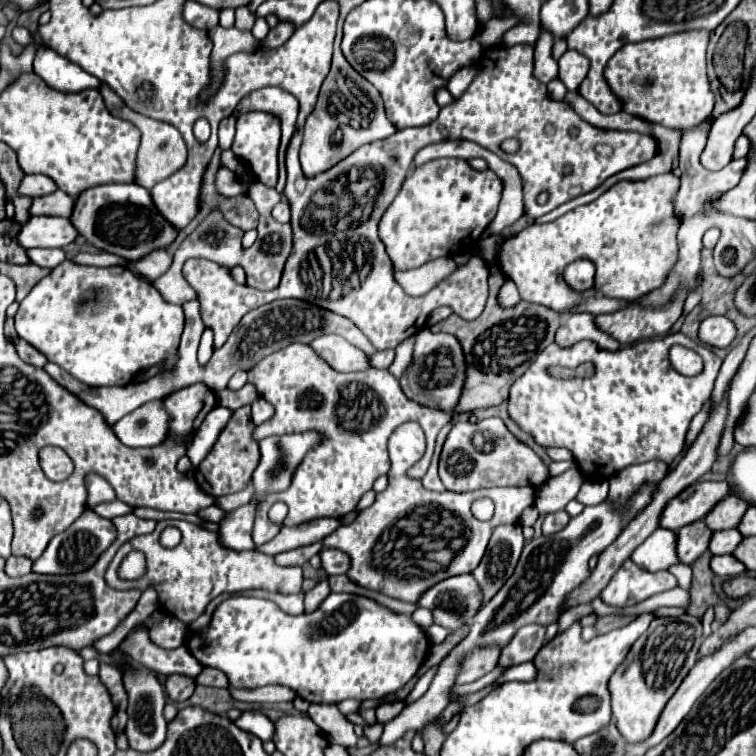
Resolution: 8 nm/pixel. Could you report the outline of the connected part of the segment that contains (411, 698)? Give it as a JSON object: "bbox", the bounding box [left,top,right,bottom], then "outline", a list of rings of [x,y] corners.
{"bbox":[406,668,436,704],"outline":[[[432,668],[430,672],[426,672],[418,682],[416,682],[416,686],[412,688],[412,692],[406,696],[406,704],[412,704],[412,702],[416,702],[426,690],[428,690],[428,686],[430,686],[430,682],[432,682],[432,678],[434,678],[434,674],[436,674],[436,668]]]}

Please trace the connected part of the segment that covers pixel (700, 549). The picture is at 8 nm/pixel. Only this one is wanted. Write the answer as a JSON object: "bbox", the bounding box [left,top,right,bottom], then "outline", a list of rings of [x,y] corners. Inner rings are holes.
{"bbox":[678,520,714,564],"outline":[[[698,520],[698,522],[688,524],[682,530],[678,530],[678,556],[680,556],[680,562],[692,564],[694,560],[698,560],[708,550],[712,534],[714,532],[706,526],[704,520]]]}

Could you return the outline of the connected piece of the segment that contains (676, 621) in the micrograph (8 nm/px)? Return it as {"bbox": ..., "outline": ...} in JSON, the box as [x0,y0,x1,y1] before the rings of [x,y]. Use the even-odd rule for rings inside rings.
{"bbox":[608,614,702,744],"outline":[[[688,614],[676,618],[656,618],[650,628],[634,642],[626,660],[620,664],[608,684],[612,694],[614,724],[628,744],[638,744],[650,738],[666,702],[694,666],[700,644],[702,620]]]}

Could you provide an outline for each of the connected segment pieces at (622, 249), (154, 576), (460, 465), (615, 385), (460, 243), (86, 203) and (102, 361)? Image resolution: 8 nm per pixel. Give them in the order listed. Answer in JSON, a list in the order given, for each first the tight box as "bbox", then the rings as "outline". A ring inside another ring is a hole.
[{"bbox":[498,172,680,312],"outline":[[[672,172],[638,182],[616,182],[592,204],[578,206],[576,210],[564,214],[564,218],[550,224],[532,224],[518,232],[518,236],[510,236],[502,244],[498,264],[518,286],[522,300],[544,304],[556,312],[562,310],[562,292],[566,292],[564,268],[582,258],[596,264],[596,286],[600,294],[636,300],[658,288],[678,258],[676,228],[680,226],[680,218],[674,214],[670,204],[670,198],[676,194],[678,186],[680,178]],[[512,256],[518,262],[512,262]],[[548,280],[552,280],[550,286]]]},{"bbox":[104,520,302,638],"outline":[[[164,520],[158,522],[154,532],[146,534],[146,536],[138,536],[132,538],[130,542],[124,542],[122,548],[116,552],[116,556],[112,558],[104,578],[106,584],[110,584],[112,588],[118,590],[148,590],[154,588],[158,594],[158,602],[174,616],[178,618],[184,626],[186,626],[186,638],[192,634],[190,624],[206,610],[206,606],[210,604],[210,600],[214,600],[216,596],[224,594],[224,592],[244,592],[250,588],[264,588],[270,592],[278,592],[278,594],[294,594],[302,588],[302,568],[298,566],[278,566],[272,562],[274,558],[262,554],[262,552],[234,552],[226,546],[222,546],[222,542],[218,540],[218,532],[210,532],[198,524],[190,524],[184,520]],[[166,526],[176,526],[182,532],[182,540],[176,548],[164,548],[158,542],[160,530],[164,530]],[[132,550],[142,550],[146,554],[146,562],[148,562],[148,572],[144,578],[140,580],[120,580],[116,570],[120,560]]]},{"bbox":[440,418,550,492],"outline":[[[486,418],[480,422],[456,422],[444,442],[440,454],[440,480],[446,490],[470,492],[492,486],[530,486],[540,488],[550,480],[550,470],[542,458],[520,442],[502,422],[502,418]]]},{"bbox":[508,332,722,480],"outline":[[[682,332],[624,346],[616,352],[598,350],[598,346],[594,346],[594,342],[590,340],[576,342],[566,350],[562,350],[562,346],[550,344],[538,354],[536,362],[512,384],[508,412],[512,420],[518,422],[520,428],[530,432],[540,446],[562,446],[572,450],[574,460],[578,462],[578,468],[582,470],[582,476],[586,480],[606,480],[606,476],[610,478],[630,464],[642,464],[650,460],[662,460],[670,464],[684,448],[690,420],[702,410],[702,406],[710,398],[720,366],[722,360],[710,348],[694,342]],[[674,344],[682,344],[702,356],[704,370],[698,376],[682,376],[672,368],[668,360],[668,350]],[[584,362],[594,362],[596,374],[592,378],[556,378],[550,374],[552,366],[578,368]]]},{"bbox":[378,158,504,270],"outline":[[[440,158],[440,160],[432,160],[424,166],[414,168],[408,174],[408,178],[404,180],[404,184],[402,184],[398,196],[394,198],[394,202],[382,214],[380,224],[378,224],[380,238],[386,246],[386,252],[392,260],[394,270],[418,268],[418,266],[422,266],[430,260],[436,260],[436,258],[442,258],[442,256],[452,256],[454,251],[455,254],[458,254],[466,244],[476,244],[482,238],[482,232],[486,230],[486,226],[496,216],[496,210],[498,210],[498,204],[500,204],[500,198],[502,198],[502,190],[504,190],[504,184],[492,170],[478,172],[466,160]],[[402,228],[404,228],[404,238],[406,238],[406,228],[410,228],[412,240],[402,240]]]},{"bbox":[70,184,178,262],"outline":[[[104,184],[90,190],[84,190],[76,198],[74,214],[70,222],[76,226],[76,230],[96,248],[104,252],[118,254],[126,258],[128,262],[142,260],[150,252],[154,252],[158,246],[168,248],[176,236],[178,228],[170,226],[162,214],[158,214],[158,208],[154,206],[150,198],[150,190],[138,186],[138,184]]]},{"bbox":[16,260,182,386],"outline":[[[72,260],[62,262],[42,278],[20,302],[16,314],[18,336],[38,348],[50,362],[58,364],[88,386],[126,386],[138,370],[150,368],[162,360],[166,360],[164,368],[170,368],[176,360],[182,328],[182,306],[166,302],[152,282],[138,278],[124,266],[100,268],[76,264]]]}]

